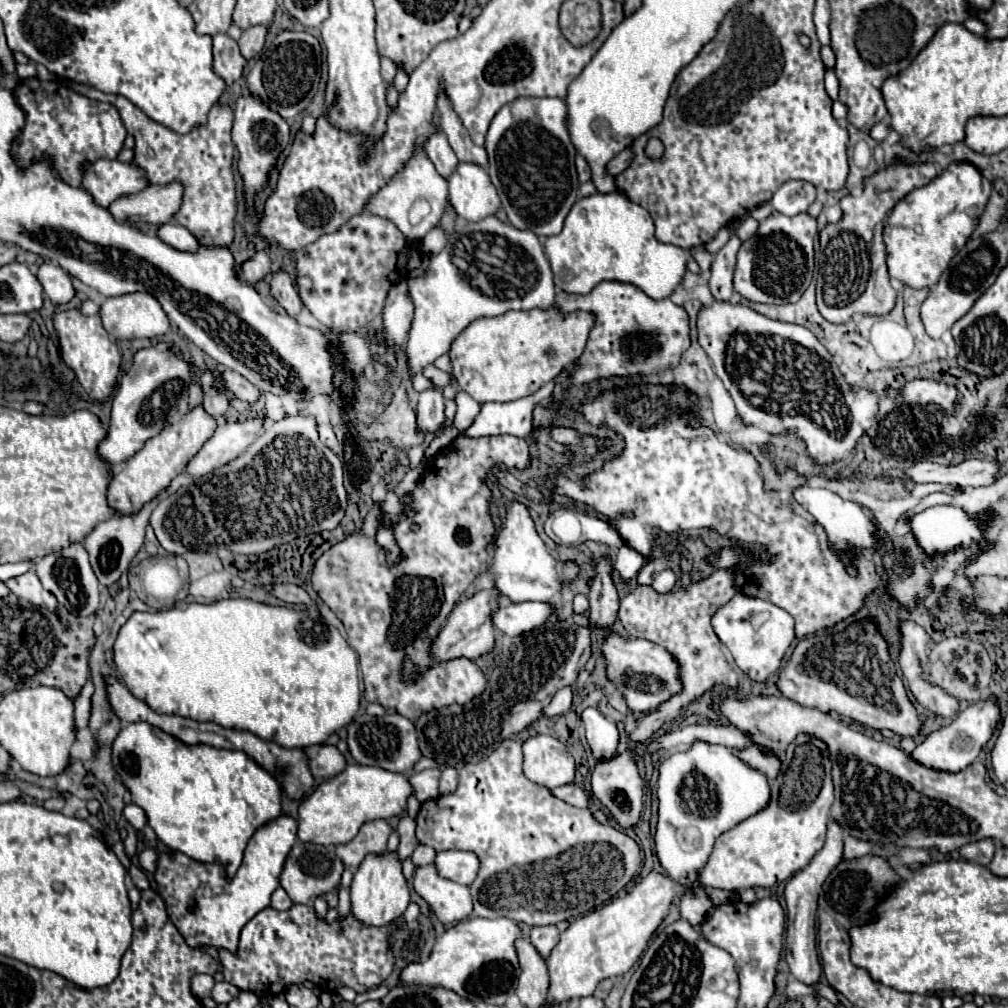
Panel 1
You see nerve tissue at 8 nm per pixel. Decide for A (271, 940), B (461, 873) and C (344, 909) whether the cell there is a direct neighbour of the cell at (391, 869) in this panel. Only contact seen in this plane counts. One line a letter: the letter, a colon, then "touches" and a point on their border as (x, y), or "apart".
A: touches (371, 927)
B: apart
C: touches (350, 900)

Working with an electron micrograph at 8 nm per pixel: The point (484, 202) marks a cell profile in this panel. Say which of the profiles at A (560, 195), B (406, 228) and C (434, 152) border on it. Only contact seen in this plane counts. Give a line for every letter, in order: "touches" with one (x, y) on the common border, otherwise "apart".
A: touches (494, 186)
B: touches (447, 190)
C: touches (453, 170)

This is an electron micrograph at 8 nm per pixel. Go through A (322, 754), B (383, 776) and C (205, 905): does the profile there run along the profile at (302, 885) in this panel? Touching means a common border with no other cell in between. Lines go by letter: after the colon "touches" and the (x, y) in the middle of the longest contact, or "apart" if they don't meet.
A: apart
B: touches (313, 842)
C: touches (286, 861)

